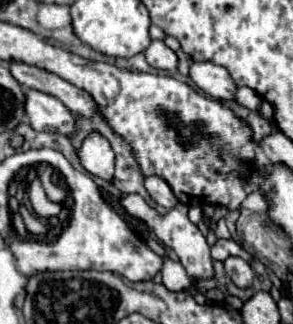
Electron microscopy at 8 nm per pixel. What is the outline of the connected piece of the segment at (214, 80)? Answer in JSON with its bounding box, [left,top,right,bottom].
[189,63,237,101]

